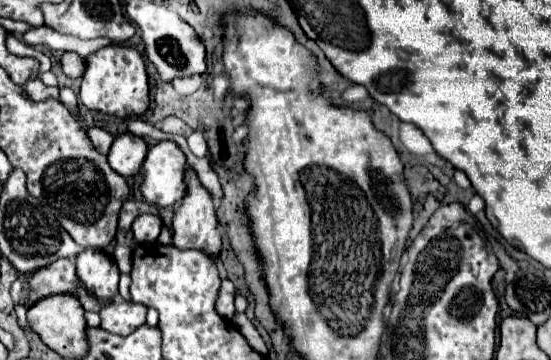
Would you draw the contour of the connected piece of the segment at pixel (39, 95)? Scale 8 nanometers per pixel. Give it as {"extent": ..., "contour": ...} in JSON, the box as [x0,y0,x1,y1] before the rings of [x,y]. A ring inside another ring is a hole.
{"extent":[28,78,59,102],"contour":[[[39,78],[28,80],[29,82],[29,98],[35,102],[45,101],[51,97],[59,100],[59,88],[48,87],[42,83]]]}

